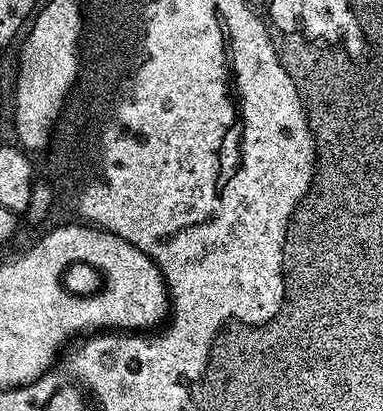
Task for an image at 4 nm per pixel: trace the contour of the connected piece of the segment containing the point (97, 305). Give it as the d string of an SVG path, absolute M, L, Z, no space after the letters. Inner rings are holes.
M69 222L55 227L28 249L33 254L33 370L29 370L33 382L50 373L49 365L57 353L76 334L145 332L160 327L170 313L171 295L161 270L135 244L115 236L115 232ZM76 262L94 266L105 277L98 294L72 294L61 283L65 269Z

